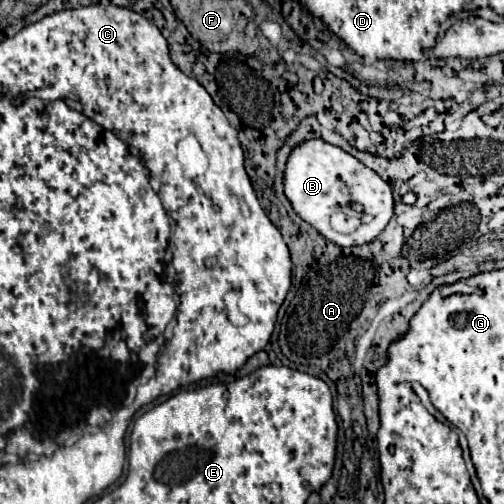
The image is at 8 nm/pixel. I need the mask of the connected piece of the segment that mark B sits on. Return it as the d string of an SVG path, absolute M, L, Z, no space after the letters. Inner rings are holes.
M324 139L302 141L290 151L284 169L284 193L294 211L306 223L310 223L320 235L340 247L362 245L376 239L380 231L388 225L394 207L392 189L378 173L362 165L356 157L342 151L340 147L326 143ZM340 205L356 205L362 213L370 213L372 219L368 223L362 223L352 233L338 233L332 229L330 217Z

